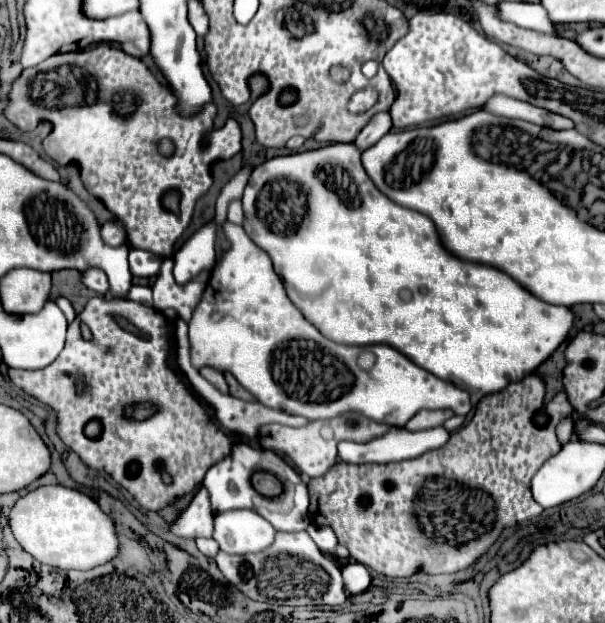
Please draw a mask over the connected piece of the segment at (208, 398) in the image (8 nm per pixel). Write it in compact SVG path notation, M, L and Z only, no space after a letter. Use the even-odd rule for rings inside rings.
M176 318L176 322L174 322L174 340L176 340L176 364L178 364L180 372L186 376L188 384L192 386L192 390L194 390L194 392L196 392L196 394L198 394L208 406L214 408L214 416L216 416L218 424L220 424L224 430L228 430L228 432L232 432L232 434L238 434L238 436L244 436L244 438L252 440L252 438L258 434L260 424L278 422L278 424L286 424L286 426L294 426L294 428L298 428L298 426L306 426L308 420L302 418L302 416L292 416L292 414L286 414L286 412L282 412L282 410L270 410L270 408L266 408L264 404L252 404L252 402L238 400L238 398L230 396L230 394L222 394L222 392L218 392L212 384L208 384L208 382L200 376L200 372L190 364L188 326L186 326L186 322L184 322L182 318Z

